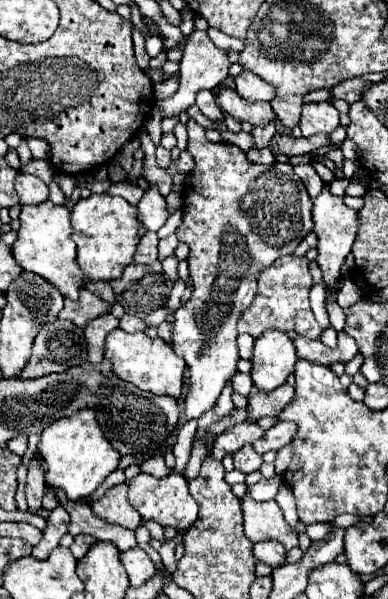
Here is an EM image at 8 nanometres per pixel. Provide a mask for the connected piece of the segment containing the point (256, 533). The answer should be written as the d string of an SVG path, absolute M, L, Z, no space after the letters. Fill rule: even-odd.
M246 494L240 502L244 510L244 532L248 540L276 540L286 550L298 546L298 534L286 522L282 508L276 504L276 500L256 502Z

